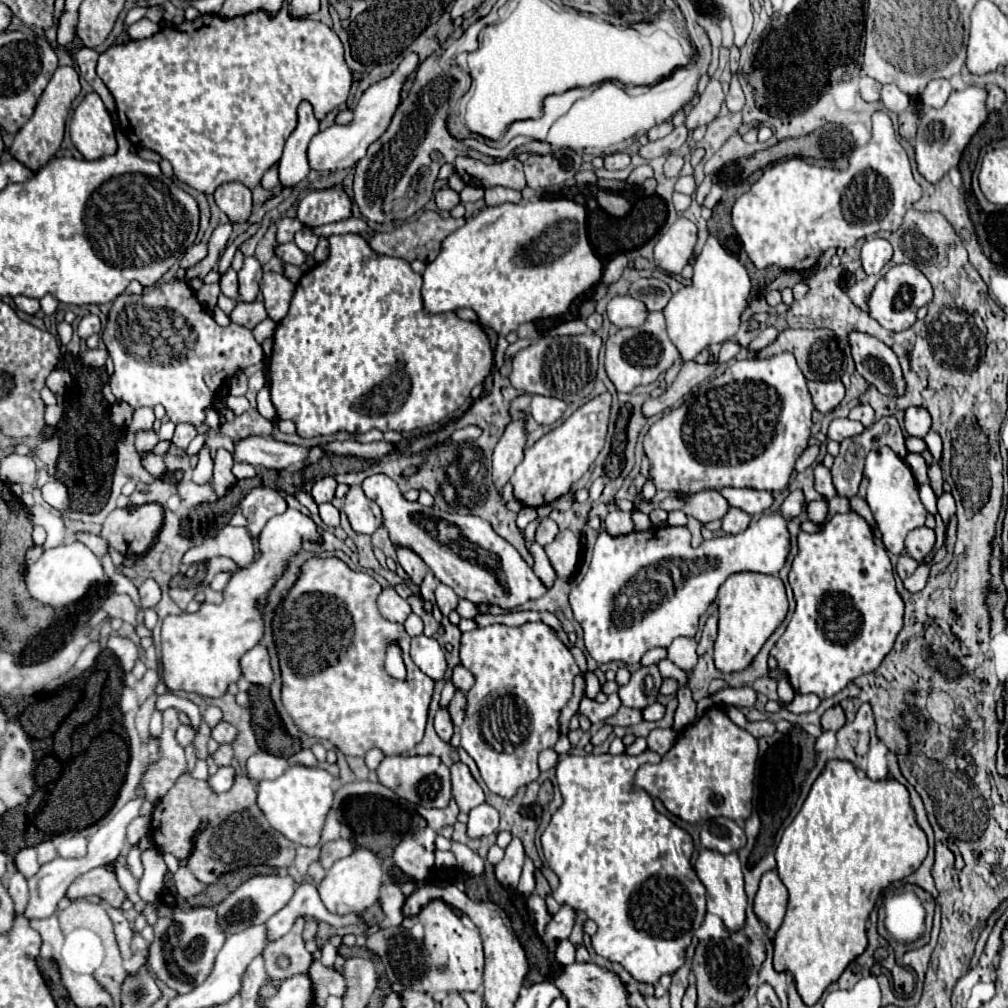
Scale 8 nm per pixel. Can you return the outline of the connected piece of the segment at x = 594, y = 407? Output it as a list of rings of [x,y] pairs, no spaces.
[[[601,393],[595,399],[587,401],[583,407],[579,407],[565,423],[543,435],[531,449],[527,449],[525,459],[511,477],[515,497],[527,507],[539,507],[567,493],[573,487],[573,483],[591,467],[599,451],[603,449],[609,413],[611,393]]]

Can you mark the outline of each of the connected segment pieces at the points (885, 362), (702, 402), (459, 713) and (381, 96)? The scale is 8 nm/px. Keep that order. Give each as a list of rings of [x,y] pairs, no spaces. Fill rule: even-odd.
[[[851,333],[849,343],[857,371],[865,381],[883,395],[903,397],[907,393],[899,359],[889,345],[865,333]]]
[[[779,353],[769,359],[733,361],[723,375],[699,387],[681,407],[649,427],[643,445],[651,461],[651,479],[657,489],[679,489],[689,495],[721,487],[783,491],[795,469],[795,461],[807,449],[813,409],[805,377],[791,353]]]
[[[455,691],[451,703],[449,703],[449,713],[451,713],[451,721],[455,727],[461,727],[463,723],[463,715],[465,715],[465,695],[461,691]]]
[[[409,53],[399,65],[397,69],[373,83],[365,93],[363,97],[359,99],[359,105],[355,107],[355,119],[351,125],[333,125],[325,131],[319,131],[311,143],[309,143],[309,149],[307,149],[307,155],[309,155],[309,165],[311,169],[317,169],[317,171],[337,171],[337,169],[347,169],[347,167],[353,167],[361,157],[365,157],[367,153],[367,147],[377,141],[389,127],[399,103],[401,103],[401,89],[403,89],[403,83],[407,81],[407,77],[417,69],[417,63],[419,63],[419,57],[417,53]]]

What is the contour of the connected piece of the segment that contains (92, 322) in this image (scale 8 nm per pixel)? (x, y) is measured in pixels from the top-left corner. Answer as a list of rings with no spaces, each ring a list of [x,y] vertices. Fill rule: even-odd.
[[[87,313],[87,315],[79,321],[79,325],[77,325],[77,333],[79,333],[81,339],[87,339],[87,337],[93,335],[93,333],[101,333],[101,321],[99,321],[99,317],[93,315],[93,313]]]

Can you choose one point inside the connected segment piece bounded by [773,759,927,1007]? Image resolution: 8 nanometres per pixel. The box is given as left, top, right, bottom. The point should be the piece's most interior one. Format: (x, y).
(854, 835)

